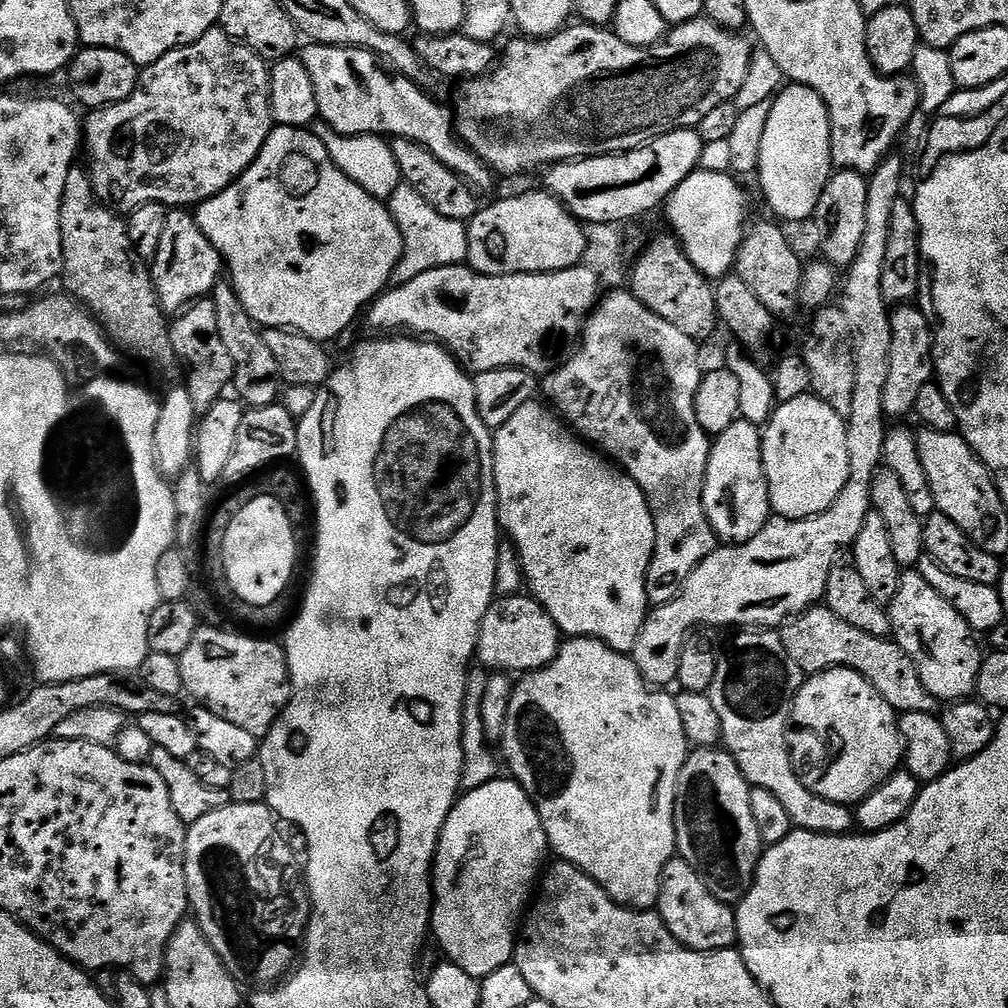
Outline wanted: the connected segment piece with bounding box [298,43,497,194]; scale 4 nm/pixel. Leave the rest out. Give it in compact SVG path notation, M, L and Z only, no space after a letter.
M309 43L308 49L304 53L301 51L298 58L306 66L306 70L310 73L310 78L314 81L314 96L318 98L318 116L323 123L330 125L334 131L343 136L367 136L369 134L374 136L382 136L385 138L395 138L397 140L413 140L422 146L426 146L426 150L430 150L430 154L434 154L434 158L438 158L438 162L442 162L442 166L446 166L450 170L454 170L454 174L462 177L470 187L475 188L477 193L485 194L492 187L495 186L497 177L494 175L491 168L482 162L482 158L478 158L478 154L474 154L463 142L460 141L459 136L456 135L454 127L454 118L451 117L447 110L440 104L435 104L426 93L420 92L420 84L414 80L408 80L405 76L396 74L393 75L393 80L387 76L389 73L386 71L385 65L372 53L362 50L361 48L343 48L342 46L330 46L329 44L314 44Z

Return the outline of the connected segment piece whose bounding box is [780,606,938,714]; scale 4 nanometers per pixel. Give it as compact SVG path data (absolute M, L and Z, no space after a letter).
M826 606L809 608L802 615L789 620L783 625L780 637L794 666L806 674L825 672L831 668L849 668L862 674L862 678L866 678L866 682L870 682L870 686L874 686L874 690L878 690L878 694L882 694L882 698L886 698L886 702L890 702L897 713L926 714L937 711L936 696L922 686L922 678L914 662L901 650L895 639L866 634L866 630L850 626L850 622L842 622L842 618L838 618L838 614Z

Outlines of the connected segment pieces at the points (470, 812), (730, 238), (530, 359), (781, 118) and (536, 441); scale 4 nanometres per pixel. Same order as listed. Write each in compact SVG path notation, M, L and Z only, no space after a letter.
M497 778L486 786L465 791L457 799L440 831L440 845L436 847L431 923L434 936L436 932L436 940L451 963L462 966L466 974L477 978L494 974L494 970L513 963L518 929L522 924L516 916L525 915L528 891L531 888L533 891L545 867L544 855L549 852L546 830L538 818L538 810L526 790L515 780Z
M700 168L686 177L666 202L673 235L695 268L711 280L720 279L733 271L746 231L748 200L736 181L729 173Z
M464 264L446 265L428 270L405 285L389 287L372 301L366 317L369 326L377 328L380 334L392 334L399 330L416 338L427 337L447 348L465 369L473 373L499 368L521 368L523 372L547 374L563 365L570 349L579 341L584 323L591 316L601 295L600 280L593 270L583 266L557 272L491 276L475 272Z
M789 83L776 93L772 104L756 168L760 176L760 188L764 191L769 210L773 212L771 215L777 221L811 221L816 215L818 198L822 198L822 190L826 190L826 182L834 171L826 102L822 102L814 90Z
M533 399L526 402L526 406L521 406L510 417L510 422L506 422L501 428L495 429L492 451L496 458L494 462L496 518L500 522L503 535L507 539L508 536L512 539L512 544L516 547L517 554L520 555L518 563L521 566L523 579L529 593L554 618L554 622L559 626L561 633L570 638L582 636L600 640L614 649L615 652L630 654L650 611L650 597L645 590L645 578L650 566L650 558L654 554L654 542L656 541L656 535L652 533L654 518L650 514L650 506L646 502L644 491L630 479L628 473L617 467L615 463L605 459L595 447L585 443L551 407L548 408L543 408L539 402Z

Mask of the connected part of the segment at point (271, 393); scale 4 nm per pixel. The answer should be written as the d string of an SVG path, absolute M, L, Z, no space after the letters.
M230 282L217 283L210 293L214 302L214 311L218 313L218 334L222 334L222 343L234 358L234 392L248 408L261 408L277 403L282 396L282 377L278 358L270 354L264 341L264 333L246 314L246 306L242 306L242 298L234 290Z

